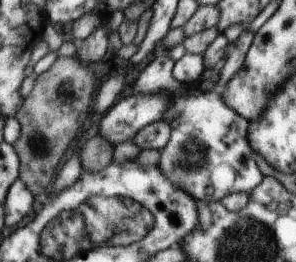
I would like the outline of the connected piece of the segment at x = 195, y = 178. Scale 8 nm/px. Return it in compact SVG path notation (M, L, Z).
M156 51L155 57L139 71L132 94L145 94L147 92L169 92L172 97L170 109L163 115L163 119L173 121L170 127L170 137L167 144L159 151L159 163L157 168L180 189L188 191L196 200L220 202L226 196L235 193L249 195L257 185L261 184L261 173L255 165L255 155L251 153L251 147L247 141L247 120L239 114L228 109L220 99L219 90L211 89L202 92L196 83L181 84L172 77L171 67L173 62L167 57L166 51Z

